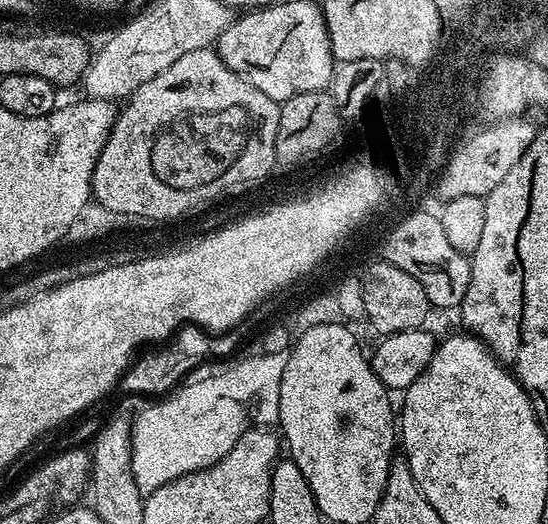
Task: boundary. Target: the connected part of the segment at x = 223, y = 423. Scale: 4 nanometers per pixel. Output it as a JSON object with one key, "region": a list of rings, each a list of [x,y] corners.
{"region":[[[287,352],[255,354],[255,358],[242,358],[219,374],[210,374],[207,378],[195,377],[190,380],[195,382],[187,381],[181,388],[163,397],[159,401],[163,401],[159,406],[146,404],[137,411],[131,436],[131,464],[136,484],[139,485],[142,495],[156,492],[158,488],[164,488],[166,484],[180,476],[194,474],[198,470],[205,470],[207,466],[216,464],[224,456],[228,456],[228,452],[232,452],[236,440],[240,440],[242,433],[251,429],[252,424],[277,423],[280,408],[280,380],[284,376],[288,354]]]}

